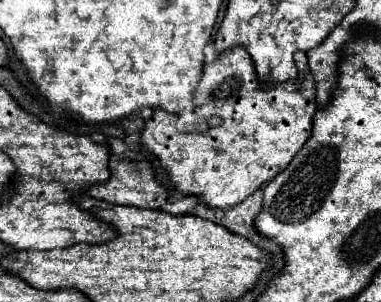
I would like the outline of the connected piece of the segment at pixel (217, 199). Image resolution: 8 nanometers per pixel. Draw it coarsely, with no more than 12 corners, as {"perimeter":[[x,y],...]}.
{"perimeter":[[242,47],[204,63],[182,133],[154,109],[144,147],[180,193],[242,203],[292,161],[318,109],[298,77],[258,79]]}

